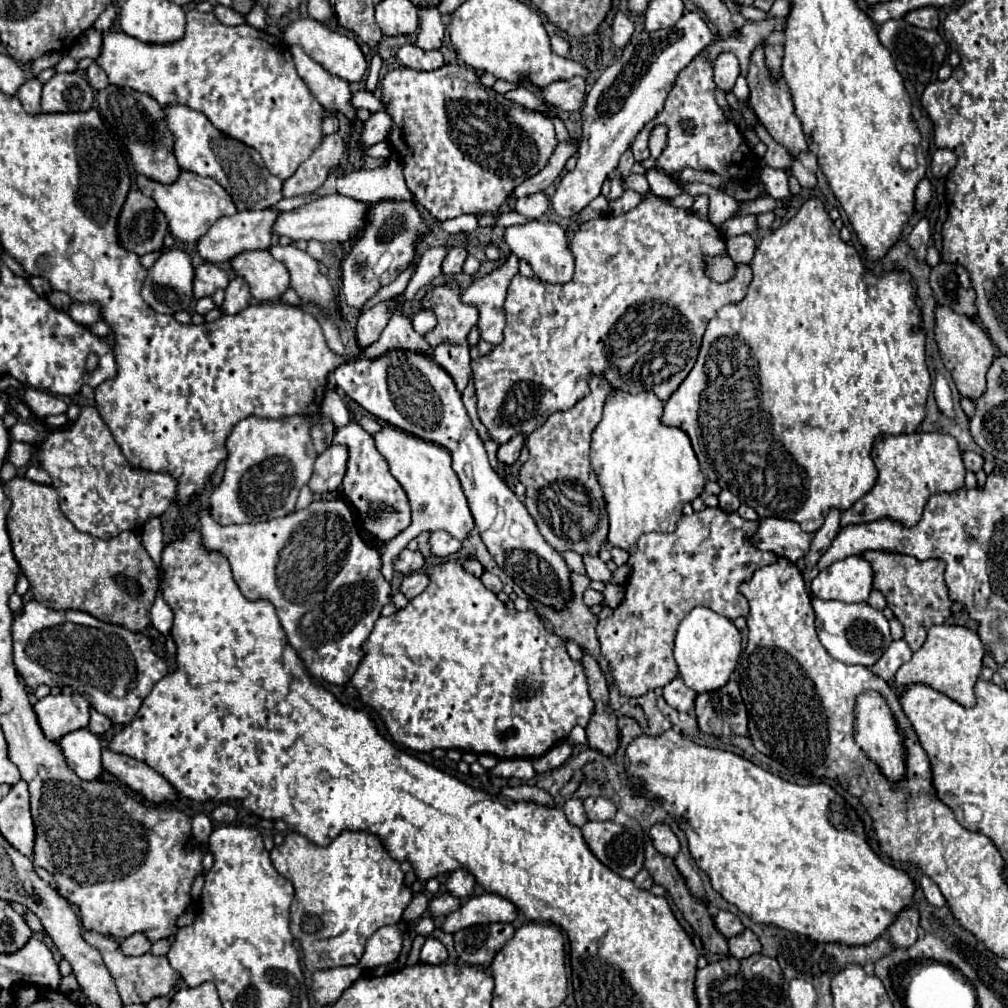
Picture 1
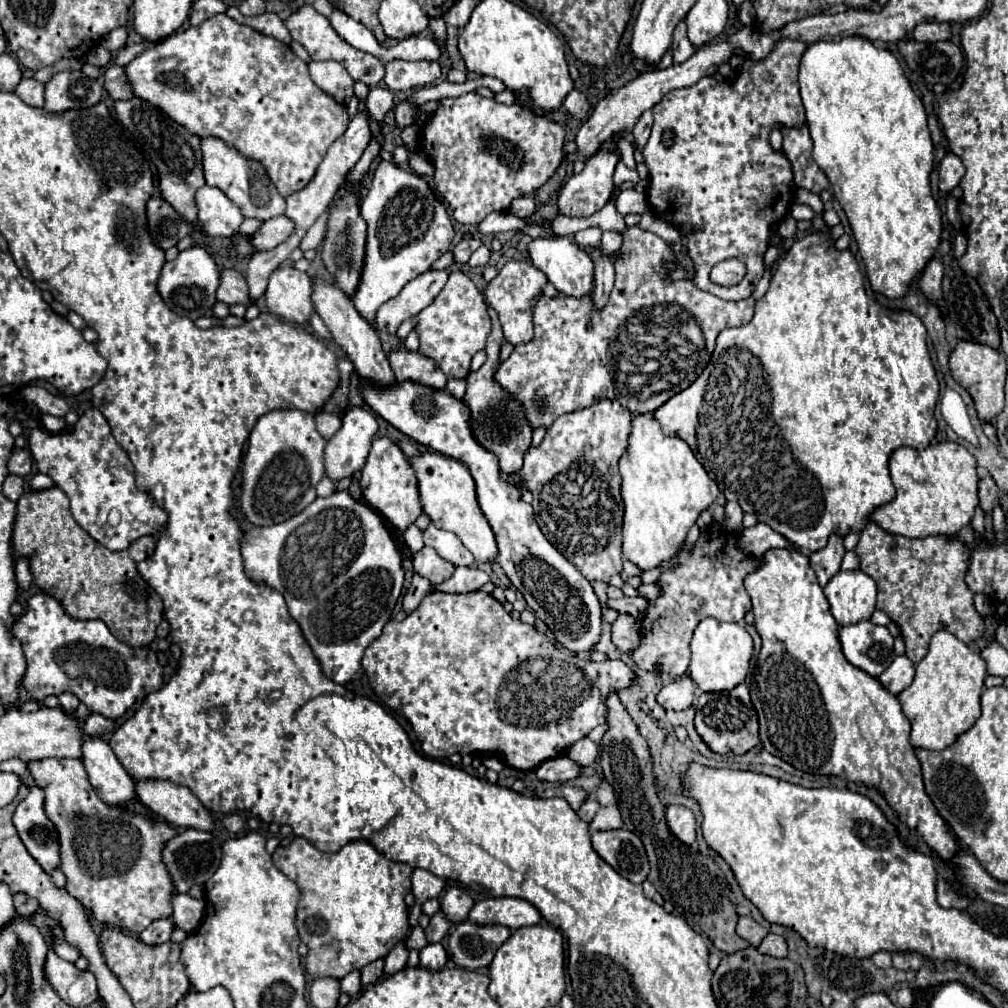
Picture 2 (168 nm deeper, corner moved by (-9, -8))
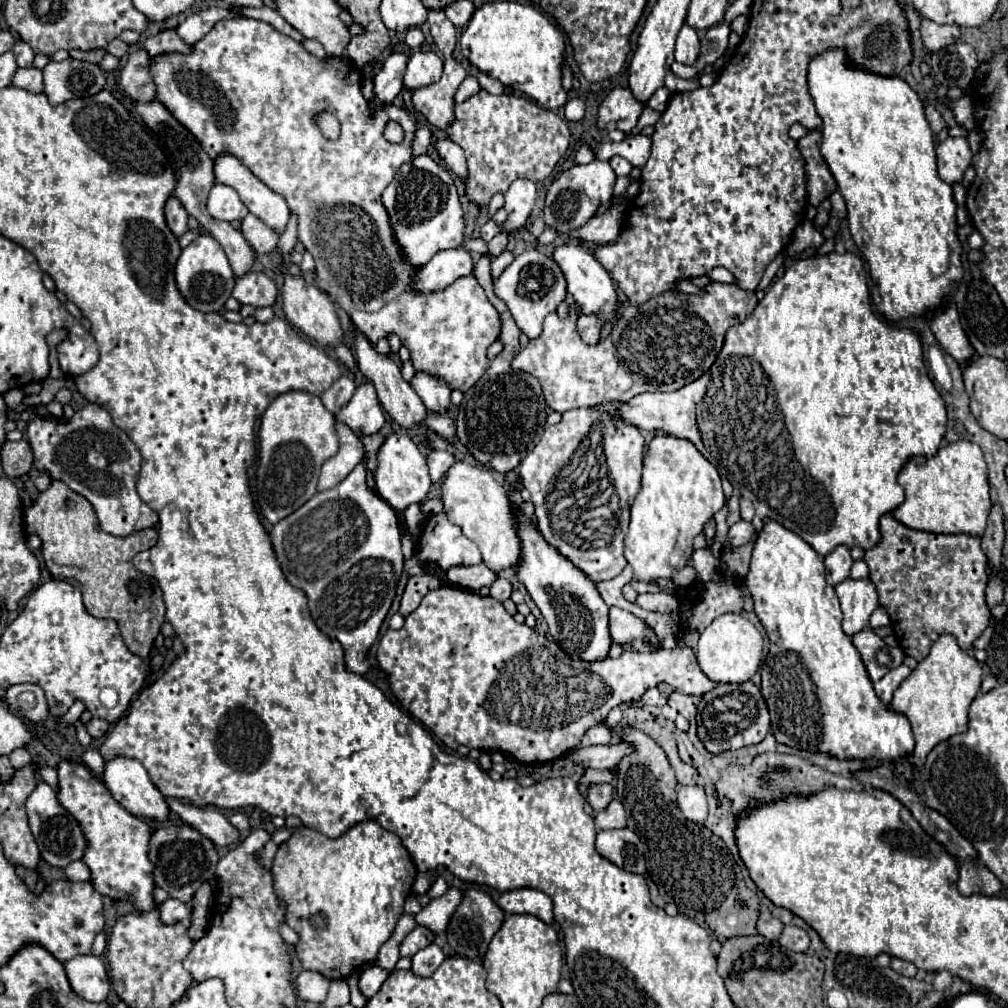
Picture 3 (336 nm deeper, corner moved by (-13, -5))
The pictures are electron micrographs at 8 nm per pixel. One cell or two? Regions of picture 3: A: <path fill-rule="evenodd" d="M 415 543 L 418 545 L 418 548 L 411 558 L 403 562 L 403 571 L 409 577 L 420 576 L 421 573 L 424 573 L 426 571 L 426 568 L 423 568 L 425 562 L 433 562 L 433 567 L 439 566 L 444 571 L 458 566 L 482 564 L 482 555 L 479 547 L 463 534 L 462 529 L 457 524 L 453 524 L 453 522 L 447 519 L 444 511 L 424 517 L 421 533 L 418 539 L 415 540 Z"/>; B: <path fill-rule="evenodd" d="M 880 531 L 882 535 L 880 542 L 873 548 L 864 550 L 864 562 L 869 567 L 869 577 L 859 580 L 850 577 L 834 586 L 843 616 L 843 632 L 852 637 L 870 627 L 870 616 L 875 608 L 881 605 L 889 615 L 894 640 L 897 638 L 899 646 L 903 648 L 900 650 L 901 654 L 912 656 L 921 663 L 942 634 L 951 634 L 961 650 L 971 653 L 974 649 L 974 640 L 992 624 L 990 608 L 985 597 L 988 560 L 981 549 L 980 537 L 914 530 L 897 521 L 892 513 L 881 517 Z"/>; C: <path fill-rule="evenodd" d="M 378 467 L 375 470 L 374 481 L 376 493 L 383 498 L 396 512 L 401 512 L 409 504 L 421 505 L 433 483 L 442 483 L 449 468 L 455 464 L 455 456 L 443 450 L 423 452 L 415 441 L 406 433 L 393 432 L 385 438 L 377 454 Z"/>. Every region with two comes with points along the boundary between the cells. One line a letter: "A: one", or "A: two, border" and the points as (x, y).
A: one
B: two, border (869, 577), (874, 585), (879, 604)
C: two, border (425, 452), (428, 476), (432, 481)

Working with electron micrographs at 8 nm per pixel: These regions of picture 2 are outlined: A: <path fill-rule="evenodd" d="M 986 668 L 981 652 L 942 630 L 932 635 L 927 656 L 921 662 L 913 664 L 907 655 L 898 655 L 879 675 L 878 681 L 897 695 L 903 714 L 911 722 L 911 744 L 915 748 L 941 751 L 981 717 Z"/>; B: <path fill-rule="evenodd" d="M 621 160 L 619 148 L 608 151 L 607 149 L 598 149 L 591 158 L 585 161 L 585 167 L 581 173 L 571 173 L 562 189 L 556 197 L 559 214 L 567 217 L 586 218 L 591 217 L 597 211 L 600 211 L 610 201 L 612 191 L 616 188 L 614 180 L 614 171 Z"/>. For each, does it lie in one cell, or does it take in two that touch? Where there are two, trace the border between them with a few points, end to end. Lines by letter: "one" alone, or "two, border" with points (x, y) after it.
A: two, border (916, 664), (911, 682), (897, 695)
B: one

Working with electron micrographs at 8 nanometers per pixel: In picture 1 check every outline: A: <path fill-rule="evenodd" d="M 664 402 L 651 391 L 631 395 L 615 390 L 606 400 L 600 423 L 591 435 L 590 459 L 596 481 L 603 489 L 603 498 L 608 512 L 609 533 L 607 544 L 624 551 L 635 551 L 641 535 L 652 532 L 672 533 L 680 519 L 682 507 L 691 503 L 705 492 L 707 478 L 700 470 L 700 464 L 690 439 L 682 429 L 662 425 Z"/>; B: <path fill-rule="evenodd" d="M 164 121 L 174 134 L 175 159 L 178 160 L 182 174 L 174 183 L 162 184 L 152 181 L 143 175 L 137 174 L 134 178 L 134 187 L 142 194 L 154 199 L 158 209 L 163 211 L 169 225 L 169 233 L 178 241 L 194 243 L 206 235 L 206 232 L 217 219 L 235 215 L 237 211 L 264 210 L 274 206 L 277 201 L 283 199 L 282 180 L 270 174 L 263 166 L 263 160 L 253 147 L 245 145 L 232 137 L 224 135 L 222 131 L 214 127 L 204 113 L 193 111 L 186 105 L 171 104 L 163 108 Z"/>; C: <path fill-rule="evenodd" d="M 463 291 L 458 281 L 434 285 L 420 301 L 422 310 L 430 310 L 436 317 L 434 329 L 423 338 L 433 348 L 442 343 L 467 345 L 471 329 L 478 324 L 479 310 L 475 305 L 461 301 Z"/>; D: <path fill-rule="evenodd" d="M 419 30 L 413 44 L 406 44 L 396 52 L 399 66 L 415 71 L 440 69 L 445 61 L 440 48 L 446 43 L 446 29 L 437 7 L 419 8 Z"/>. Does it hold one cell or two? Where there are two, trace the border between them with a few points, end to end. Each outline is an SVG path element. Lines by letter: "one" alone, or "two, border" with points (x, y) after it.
A: one
B: two, border (183, 170), (190, 170), (202, 176), (213, 178), (231, 198), (237, 210)
C: one
D: two, border (413, 45), (425, 50), (439, 50)

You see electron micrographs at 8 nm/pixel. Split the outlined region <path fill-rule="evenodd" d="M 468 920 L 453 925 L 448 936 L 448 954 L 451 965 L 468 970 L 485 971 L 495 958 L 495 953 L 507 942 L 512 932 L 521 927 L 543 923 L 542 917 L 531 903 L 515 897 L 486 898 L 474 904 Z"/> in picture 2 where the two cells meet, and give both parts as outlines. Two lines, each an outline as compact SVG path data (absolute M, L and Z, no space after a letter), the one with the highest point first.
M515 897L483 899L474 904L469 914L468 922L476 926L504 926L509 927L511 932L543 923L537 908Z
M468 920L453 925L448 936L448 954L451 965L468 970L485 971L495 958L495 953L512 935L511 929L504 926L476 926Z

